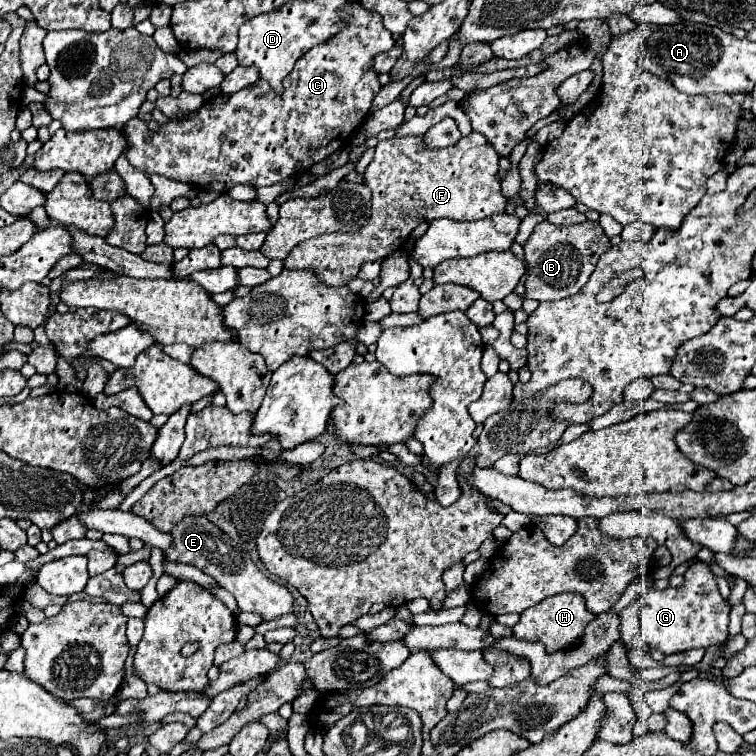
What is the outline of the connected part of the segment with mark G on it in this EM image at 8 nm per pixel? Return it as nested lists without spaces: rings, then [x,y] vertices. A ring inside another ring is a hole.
[[[695,563],[685,571],[685,583],[681,587],[667,587],[665,591],[649,589],[643,595],[643,607],[639,611],[639,629],[651,649],[659,649],[665,655],[685,649],[719,645],[727,637],[729,607],[719,595],[715,575],[705,563]]]

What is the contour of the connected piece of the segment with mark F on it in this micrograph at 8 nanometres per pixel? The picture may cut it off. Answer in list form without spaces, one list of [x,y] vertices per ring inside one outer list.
[[[469,133],[467,137],[461,137],[461,141],[457,141],[457,145],[451,145],[449,149],[425,149],[421,137],[393,137],[387,141],[379,141],[379,145],[375,147],[375,159],[365,171],[365,185],[373,191],[371,219],[367,227],[357,233],[329,233],[301,241],[291,249],[289,257],[285,257],[285,269],[309,269],[325,285],[341,287],[357,277],[363,263],[383,261],[385,257],[395,253],[422,220],[435,221],[445,217],[453,221],[477,221],[495,213],[503,213],[507,197],[501,193],[499,187],[499,159],[487,139],[479,133]]]

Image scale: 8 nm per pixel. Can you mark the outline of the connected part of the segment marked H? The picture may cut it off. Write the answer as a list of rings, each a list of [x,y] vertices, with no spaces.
[[[561,593],[543,599],[541,603],[523,611],[519,623],[513,627],[513,637],[523,641],[541,641],[549,653],[555,653],[559,649],[565,649],[565,645],[573,645],[583,635],[585,625],[591,619],[595,619],[595,615],[587,611],[585,601],[579,593]]]

